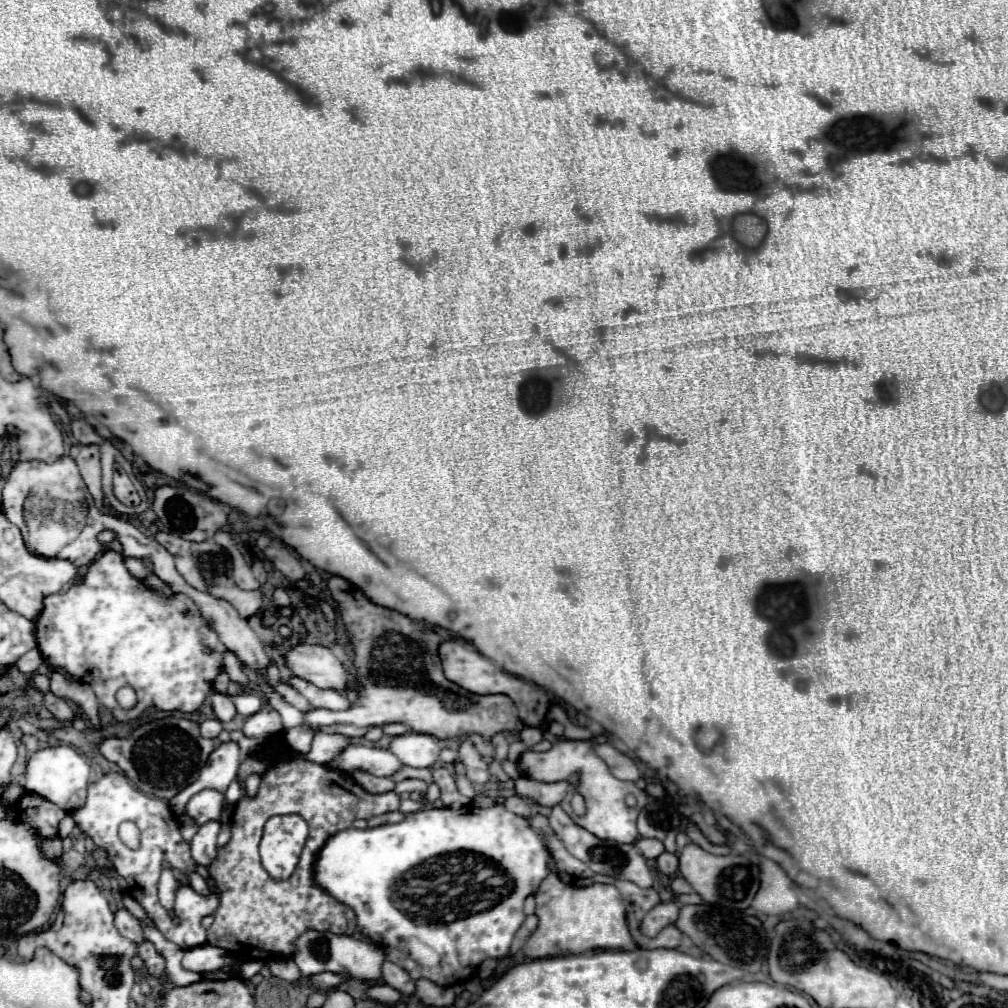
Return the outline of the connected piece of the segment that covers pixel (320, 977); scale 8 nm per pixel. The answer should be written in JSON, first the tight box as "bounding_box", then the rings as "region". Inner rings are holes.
{"bounding_box":[308,972,344,990],"region":[[[322,972],[322,974],[308,976],[308,980],[310,980],[316,988],[330,990],[330,988],[336,988],[336,986],[344,980],[344,976],[338,976],[338,974],[332,974],[332,972]]]}

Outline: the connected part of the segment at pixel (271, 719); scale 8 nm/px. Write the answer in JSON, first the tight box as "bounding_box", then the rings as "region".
{"bounding_box":[244,704,280,738],"region":[[[268,704],[260,712],[252,714],[244,728],[246,736],[256,736],[256,738],[268,738],[270,734],[276,732],[280,732],[280,714]]]}

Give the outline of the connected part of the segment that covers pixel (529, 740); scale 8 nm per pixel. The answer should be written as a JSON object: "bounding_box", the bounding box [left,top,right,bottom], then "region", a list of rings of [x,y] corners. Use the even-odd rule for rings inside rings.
{"bounding_box":[520,728,542,746],"region":[[[524,728],[520,732],[520,740],[526,746],[534,746],[534,744],[538,744],[542,740],[542,730],[538,730],[538,728]]]}

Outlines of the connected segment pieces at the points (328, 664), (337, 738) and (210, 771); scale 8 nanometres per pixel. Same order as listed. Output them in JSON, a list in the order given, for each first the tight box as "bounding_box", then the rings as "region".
[{"bounding_box":[288,644,348,690],"region":[[[298,644],[288,654],[288,664],[298,678],[318,688],[348,690],[348,672],[342,662],[324,646]]]},{"bounding_box":[292,732,352,764],"region":[[[316,732],[314,740],[312,740],[312,750],[308,754],[296,753],[292,758],[308,758],[316,764],[330,764],[332,758],[336,754],[340,754],[340,750],[344,750],[344,746],[350,746],[352,740],[350,736],[344,734],[324,734],[324,732]]]},{"bounding_box":[170,740,240,814],"region":[[[232,740],[226,742],[226,744],[220,744],[210,754],[210,758],[208,758],[204,770],[200,772],[198,780],[192,782],[188,788],[184,788],[180,794],[176,794],[176,798],[170,800],[172,812],[182,814],[188,800],[204,788],[214,788],[214,790],[226,792],[228,784],[234,780],[234,776],[238,772],[238,766],[240,766],[240,746]]]}]

